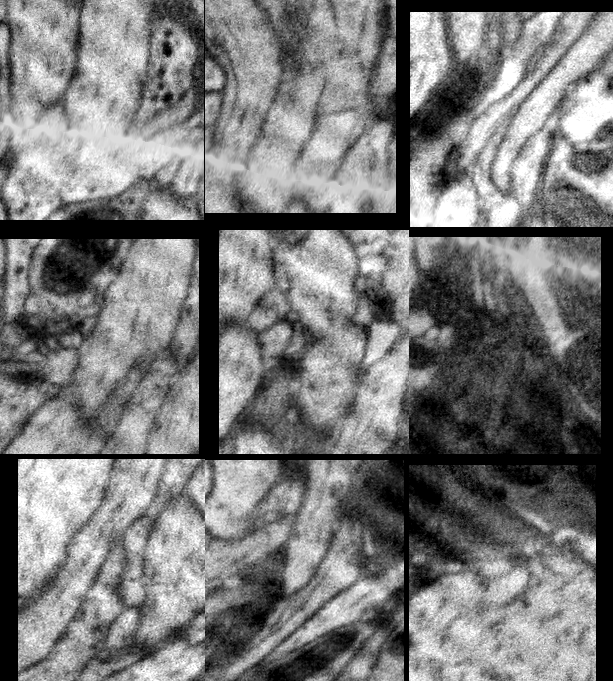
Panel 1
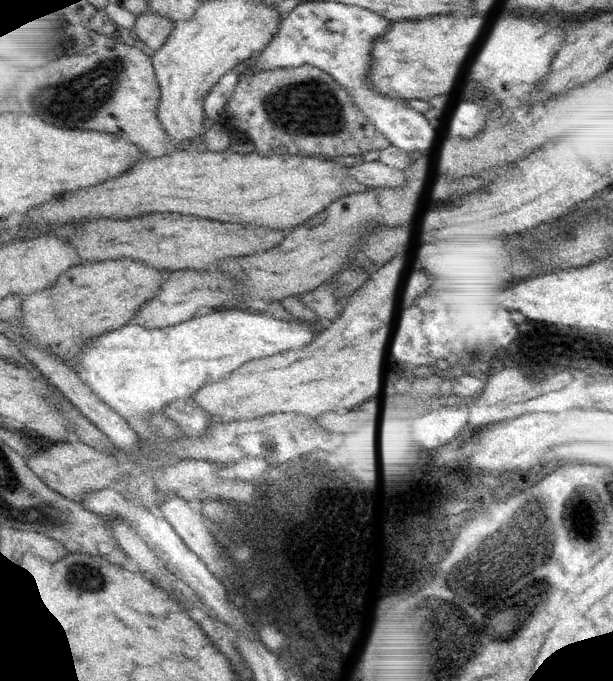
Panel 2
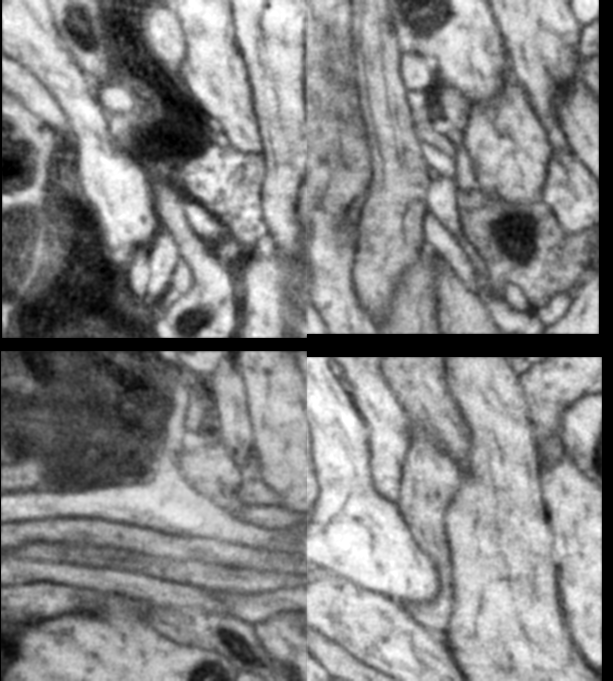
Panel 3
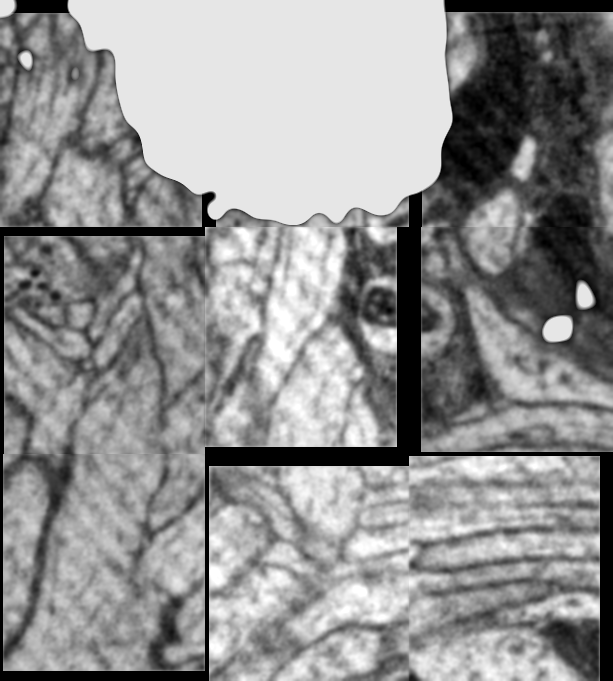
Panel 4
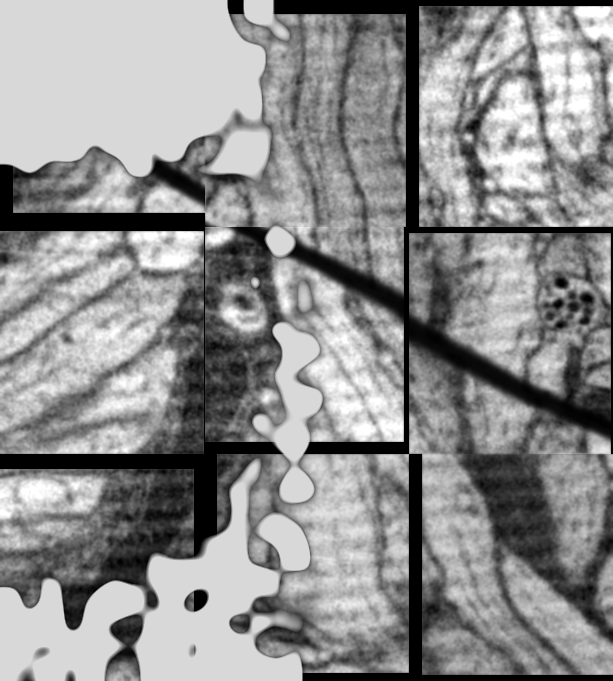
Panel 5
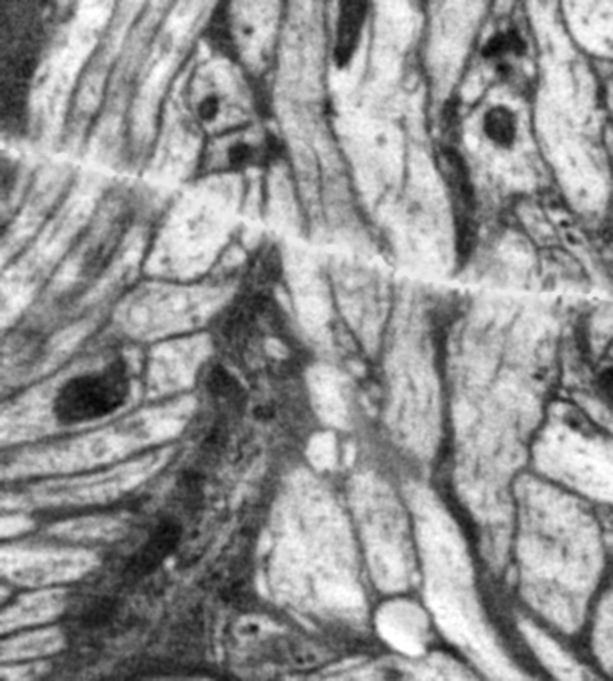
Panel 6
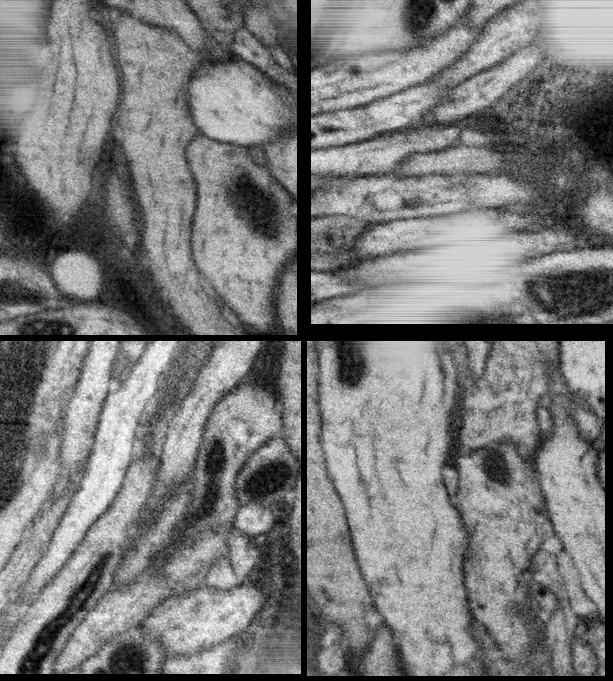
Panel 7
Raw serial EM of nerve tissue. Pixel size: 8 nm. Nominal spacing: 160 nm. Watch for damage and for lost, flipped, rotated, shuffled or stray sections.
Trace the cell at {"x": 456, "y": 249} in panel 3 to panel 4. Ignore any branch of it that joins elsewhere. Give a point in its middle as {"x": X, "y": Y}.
{"x": 131, "y": 308}

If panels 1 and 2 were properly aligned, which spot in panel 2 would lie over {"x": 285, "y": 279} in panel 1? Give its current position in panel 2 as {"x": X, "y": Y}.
{"x": 367, "y": 293}

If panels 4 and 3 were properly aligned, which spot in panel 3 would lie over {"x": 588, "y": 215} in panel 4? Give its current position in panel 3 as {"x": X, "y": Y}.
{"x": 39, "y": 200}

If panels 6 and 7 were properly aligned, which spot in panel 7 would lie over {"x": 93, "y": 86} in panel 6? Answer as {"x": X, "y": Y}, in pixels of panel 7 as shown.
{"x": 95, "y": 421}

